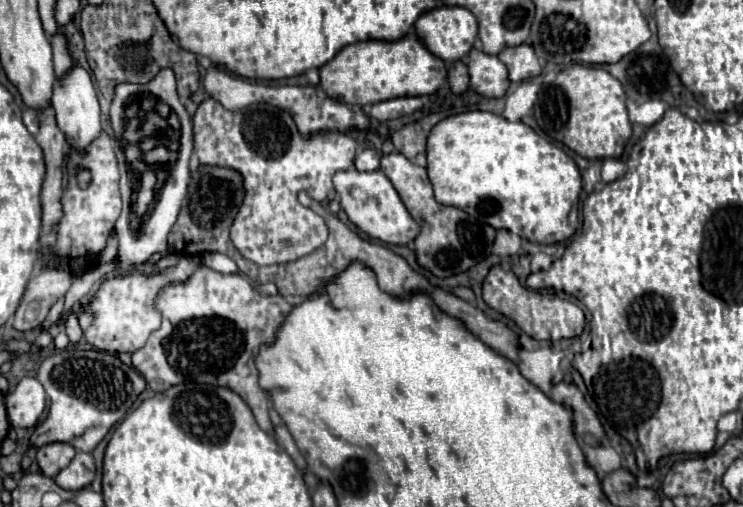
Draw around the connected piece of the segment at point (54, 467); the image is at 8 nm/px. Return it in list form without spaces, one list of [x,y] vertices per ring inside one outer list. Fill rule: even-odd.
[[[52,442],[52,444],[38,448],[36,458],[38,458],[38,466],[40,466],[42,474],[48,478],[54,478],[56,472],[60,472],[62,468],[66,468],[70,464],[74,454],[76,454],[76,450],[72,444]]]

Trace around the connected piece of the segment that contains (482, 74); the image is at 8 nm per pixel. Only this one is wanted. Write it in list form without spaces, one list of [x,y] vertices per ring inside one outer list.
[[[472,48],[464,58],[464,64],[468,66],[470,88],[474,92],[488,98],[504,96],[510,80],[508,80],[508,70],[496,56],[490,56],[478,48]]]

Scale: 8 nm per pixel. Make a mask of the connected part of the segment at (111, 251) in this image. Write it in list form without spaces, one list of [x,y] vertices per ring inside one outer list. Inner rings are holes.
[[[112,232],[110,240],[108,240],[108,246],[106,246],[104,252],[100,254],[100,264],[106,264],[106,262],[114,260],[114,256],[116,256],[116,248],[118,248],[118,244],[116,244],[116,232]]]

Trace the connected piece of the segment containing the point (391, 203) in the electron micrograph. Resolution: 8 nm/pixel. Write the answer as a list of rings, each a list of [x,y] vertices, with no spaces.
[[[350,166],[348,170],[334,174],[334,188],[340,196],[340,206],[344,208],[348,220],[370,238],[382,240],[386,244],[408,244],[418,236],[420,226],[412,220],[398,192],[382,170],[358,172],[354,166]]]

